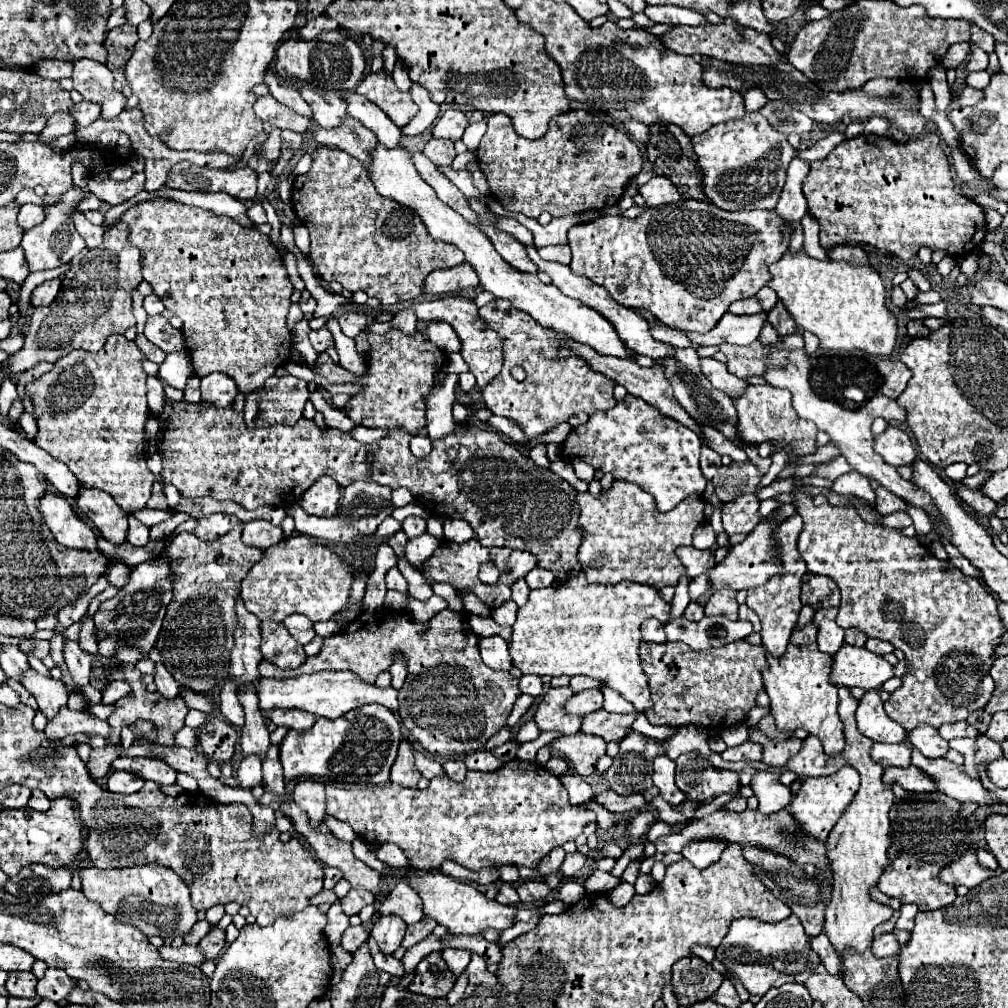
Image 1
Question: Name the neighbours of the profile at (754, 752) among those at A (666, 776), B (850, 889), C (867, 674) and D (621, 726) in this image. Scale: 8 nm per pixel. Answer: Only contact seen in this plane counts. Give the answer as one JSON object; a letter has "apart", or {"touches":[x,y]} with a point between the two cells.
{"A":"apart","B":{"touches":[739,760]},"C":"apart","D":"apart"}

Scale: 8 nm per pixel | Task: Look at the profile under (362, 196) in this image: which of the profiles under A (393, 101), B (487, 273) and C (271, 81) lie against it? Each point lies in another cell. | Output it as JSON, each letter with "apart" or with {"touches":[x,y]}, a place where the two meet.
{"A":"apart","B":{"touches":[417,217]},"C":"apart"}

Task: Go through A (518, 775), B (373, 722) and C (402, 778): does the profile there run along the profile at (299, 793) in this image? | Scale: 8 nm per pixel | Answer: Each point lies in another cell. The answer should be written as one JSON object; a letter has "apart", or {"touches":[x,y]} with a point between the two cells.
{"A":{"touches":[325,799]},"B":{"touches":[308,777]},"C":"apart"}

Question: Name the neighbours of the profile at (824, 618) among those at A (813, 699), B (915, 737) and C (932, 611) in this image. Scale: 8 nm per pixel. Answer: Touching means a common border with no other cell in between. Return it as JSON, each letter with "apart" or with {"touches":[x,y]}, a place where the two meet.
{"A":{"touches":[816,641]},"B":"apart","C":{"touches":[836,621]}}

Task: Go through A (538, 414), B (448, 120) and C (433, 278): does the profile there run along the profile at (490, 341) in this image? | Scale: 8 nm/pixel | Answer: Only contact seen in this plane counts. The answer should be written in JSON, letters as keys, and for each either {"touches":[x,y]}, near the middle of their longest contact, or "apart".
{"A":{"touches":[501,345]},"B":"apart","C":{"touches":[438,297]}}

